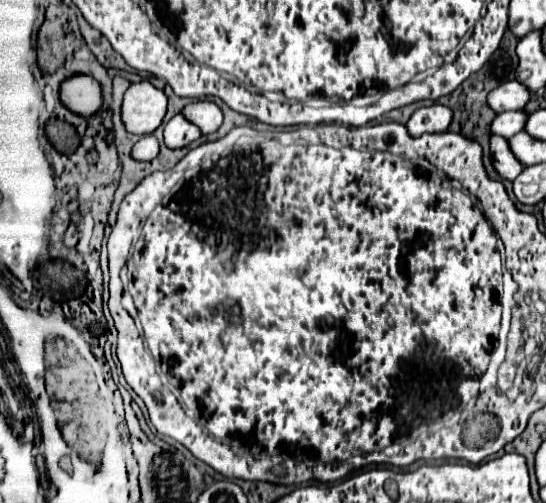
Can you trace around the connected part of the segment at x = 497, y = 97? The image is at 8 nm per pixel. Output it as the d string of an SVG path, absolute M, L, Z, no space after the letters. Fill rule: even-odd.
M508 81L488 93L488 107L494 113L504 113L504 111L518 111L522 109L530 99L528 89L520 85L518 81Z

